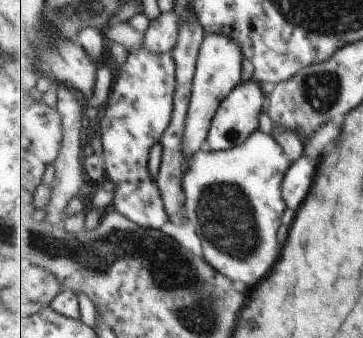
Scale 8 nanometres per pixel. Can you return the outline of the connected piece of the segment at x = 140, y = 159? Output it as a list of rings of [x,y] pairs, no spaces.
[[[144,48],[131,50],[127,61],[118,68],[105,117],[101,121],[105,175],[107,180],[112,180],[117,185],[111,208],[146,229],[160,230],[170,221],[166,199],[163,198],[158,181],[151,175],[149,161],[153,145],[163,143],[174,117],[178,69],[173,52],[155,53]]]

